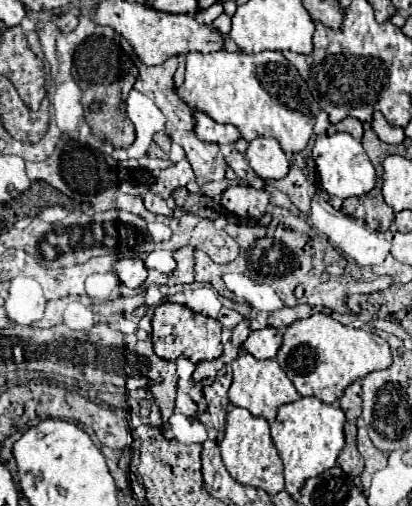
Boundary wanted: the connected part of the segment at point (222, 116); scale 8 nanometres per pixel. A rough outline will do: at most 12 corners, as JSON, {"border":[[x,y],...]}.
{"border":[[278,51],[188,53],[178,97],[298,153],[320,111]]}

